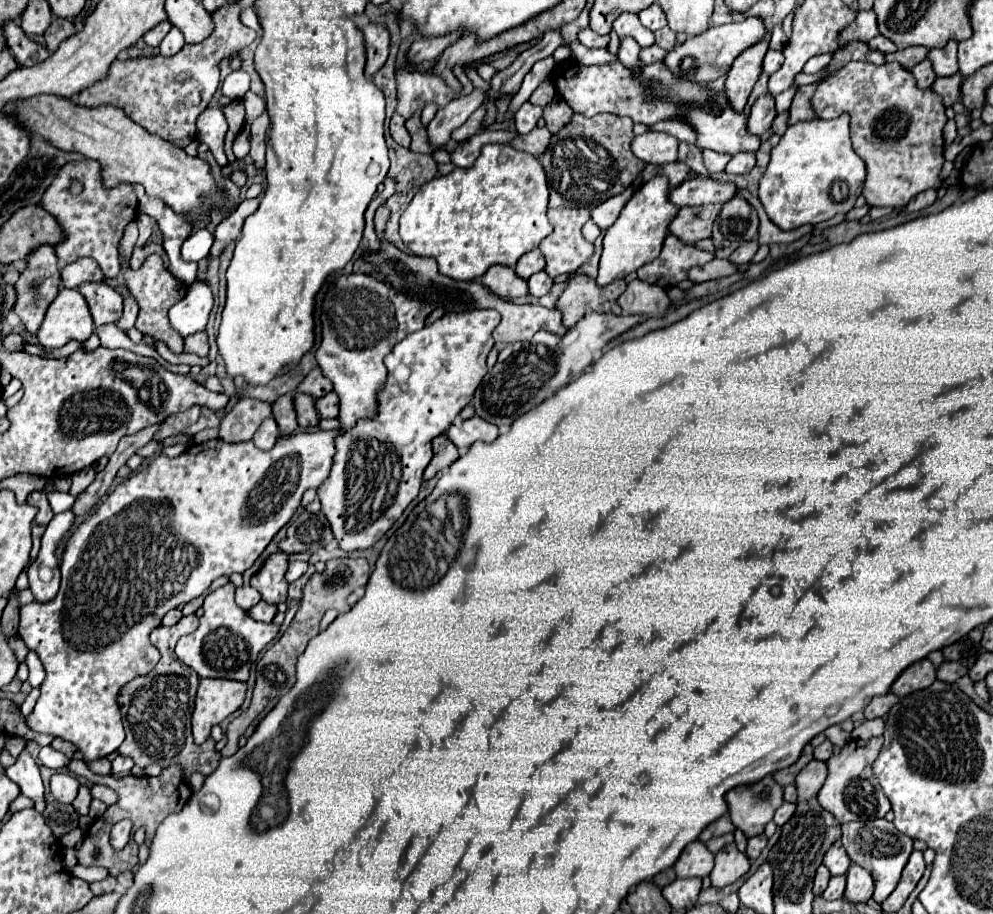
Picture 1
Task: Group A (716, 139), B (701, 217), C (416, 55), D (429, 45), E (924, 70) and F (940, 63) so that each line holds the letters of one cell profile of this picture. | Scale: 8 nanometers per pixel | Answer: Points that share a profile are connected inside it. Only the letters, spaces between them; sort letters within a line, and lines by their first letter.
A
B
C D
E
F

